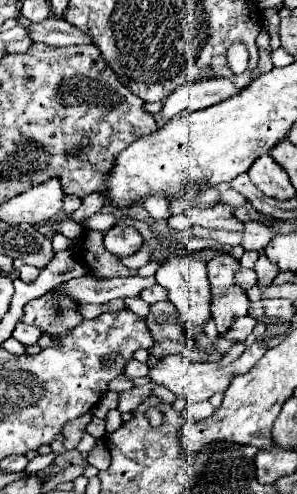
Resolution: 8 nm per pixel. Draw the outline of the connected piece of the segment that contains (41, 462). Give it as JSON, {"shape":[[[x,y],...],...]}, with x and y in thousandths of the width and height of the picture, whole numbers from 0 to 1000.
{"shape":[[[168,915],[168,919],[155,919],[155,923],[141,923],[141,919],[128,919],[114,931],[101,931],[94,935],[94,943],[88,943],[88,951],[77,955],[88,962],[114,960],[114,955],[148,955],[168,939],[175,939],[175,931],[189,927],[189,919],[182,915]]]}

